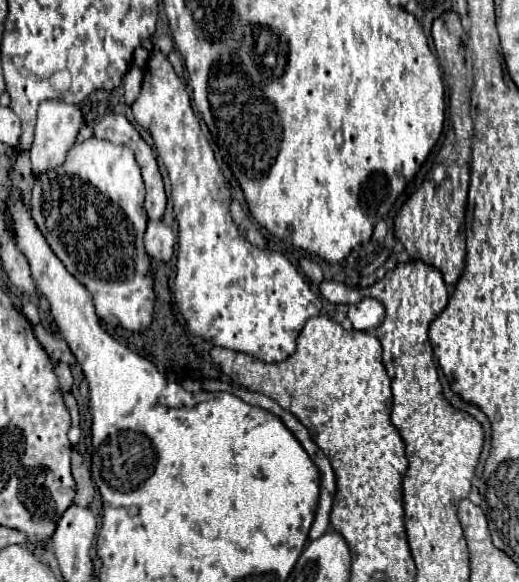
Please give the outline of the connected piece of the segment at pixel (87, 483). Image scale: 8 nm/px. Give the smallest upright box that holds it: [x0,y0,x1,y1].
[71,451,95,507]

